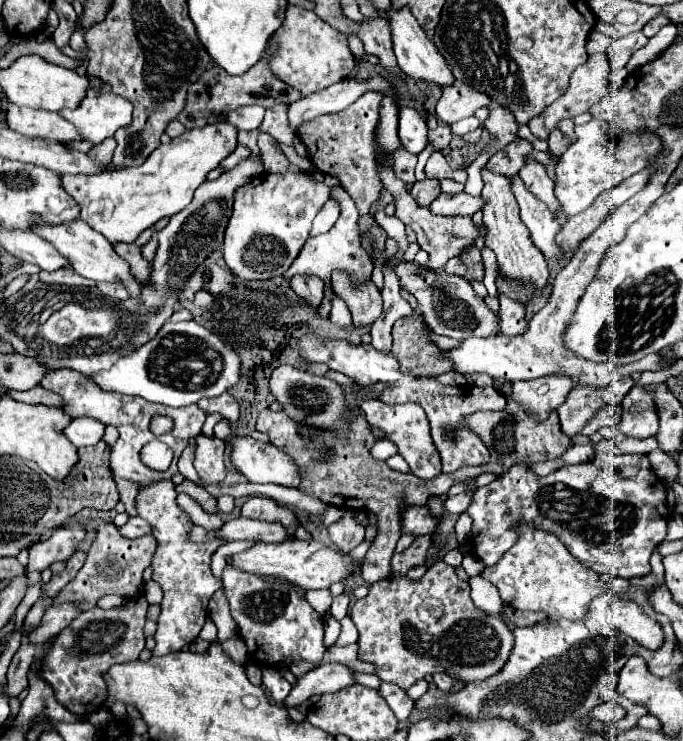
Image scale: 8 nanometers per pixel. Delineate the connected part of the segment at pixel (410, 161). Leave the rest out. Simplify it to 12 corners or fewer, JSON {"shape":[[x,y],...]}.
{"shape":[[405,149],[393,153],[393,171],[405,183],[415,183],[417,155]]}

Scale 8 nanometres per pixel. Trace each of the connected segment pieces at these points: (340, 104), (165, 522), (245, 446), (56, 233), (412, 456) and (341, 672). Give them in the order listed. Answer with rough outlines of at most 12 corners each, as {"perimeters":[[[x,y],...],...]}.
{"perimeters":[[[379,75],[339,81],[311,93],[287,109],[289,127],[297,131],[313,117],[337,113],[365,91],[393,95]],[[157,481],[137,511],[157,539],[163,587],[153,655],[193,643],[221,579],[219,541],[191,541],[175,485]],[[233,439],[231,461],[251,483],[301,485],[293,459],[271,443]],[[81,219],[37,225],[93,281],[121,281],[133,299],[141,283],[129,263]],[[365,401],[369,425],[399,447],[411,473],[435,479],[441,457],[417,403]],[[341,663],[319,665],[297,679],[285,707],[353,685]]]}

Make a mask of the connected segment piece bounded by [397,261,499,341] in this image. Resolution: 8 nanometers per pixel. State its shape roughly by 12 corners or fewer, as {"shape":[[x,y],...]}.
{"shape":[[399,261],[437,335],[491,337],[499,319],[471,283]]}

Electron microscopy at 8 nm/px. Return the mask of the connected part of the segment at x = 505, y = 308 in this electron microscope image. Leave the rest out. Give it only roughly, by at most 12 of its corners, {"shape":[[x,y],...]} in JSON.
{"shape":[[499,299],[503,335],[523,335],[527,331],[525,307]]}

